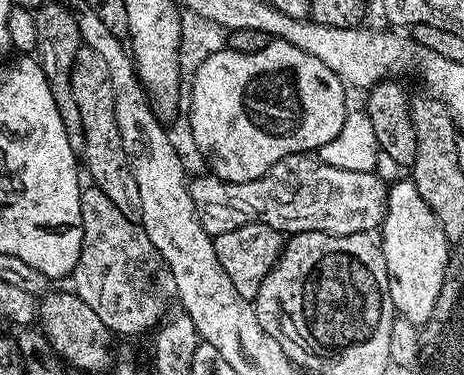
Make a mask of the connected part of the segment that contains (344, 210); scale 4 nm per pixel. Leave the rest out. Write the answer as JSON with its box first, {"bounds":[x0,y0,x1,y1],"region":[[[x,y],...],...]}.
{"bounds":[188,153,386,237],"region":[[[291,153],[283,157],[265,177],[259,177],[246,183],[230,183],[221,177],[207,175],[208,177],[191,178],[188,193],[196,208],[196,218],[202,223],[209,237],[217,237],[226,231],[241,229],[257,222],[279,229],[285,235],[318,231],[319,233],[337,233],[350,235],[351,233],[368,233],[380,228],[384,220],[384,202],[386,200],[385,182],[376,178],[375,172],[363,173],[362,171],[342,171],[338,167],[330,167],[319,156],[308,153]]]}

